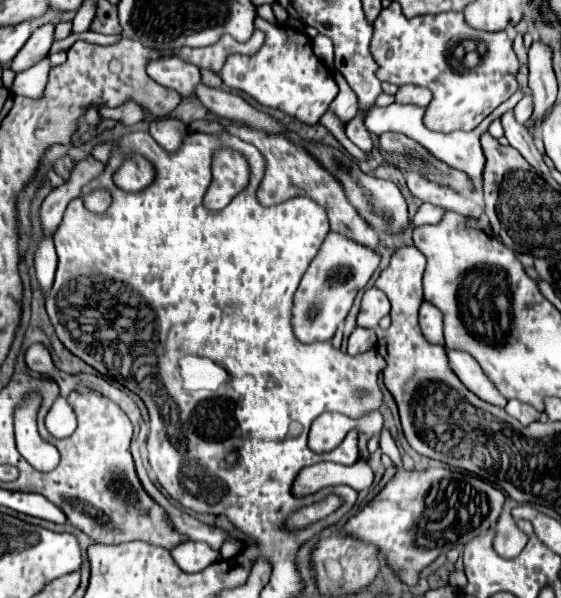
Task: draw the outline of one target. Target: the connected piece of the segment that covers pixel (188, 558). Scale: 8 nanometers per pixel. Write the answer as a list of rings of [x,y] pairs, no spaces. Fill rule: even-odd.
[[[188,541],[180,547],[176,545],[170,553],[182,571],[202,571],[204,567],[220,561],[220,553],[200,541]]]

